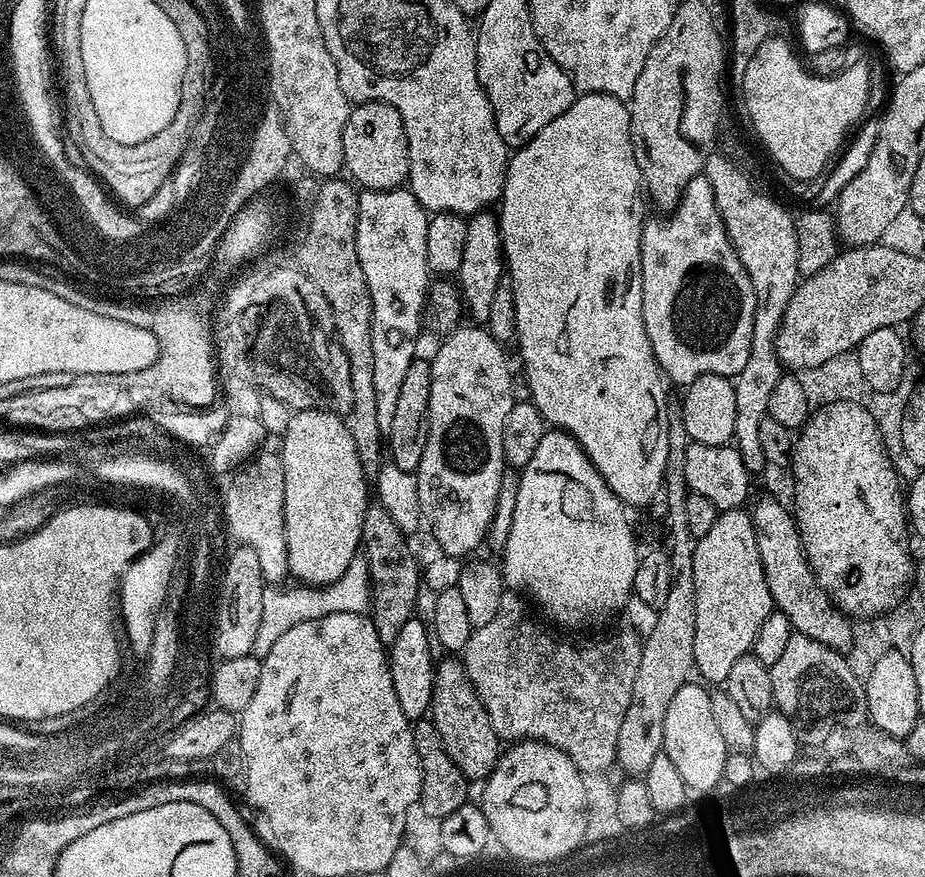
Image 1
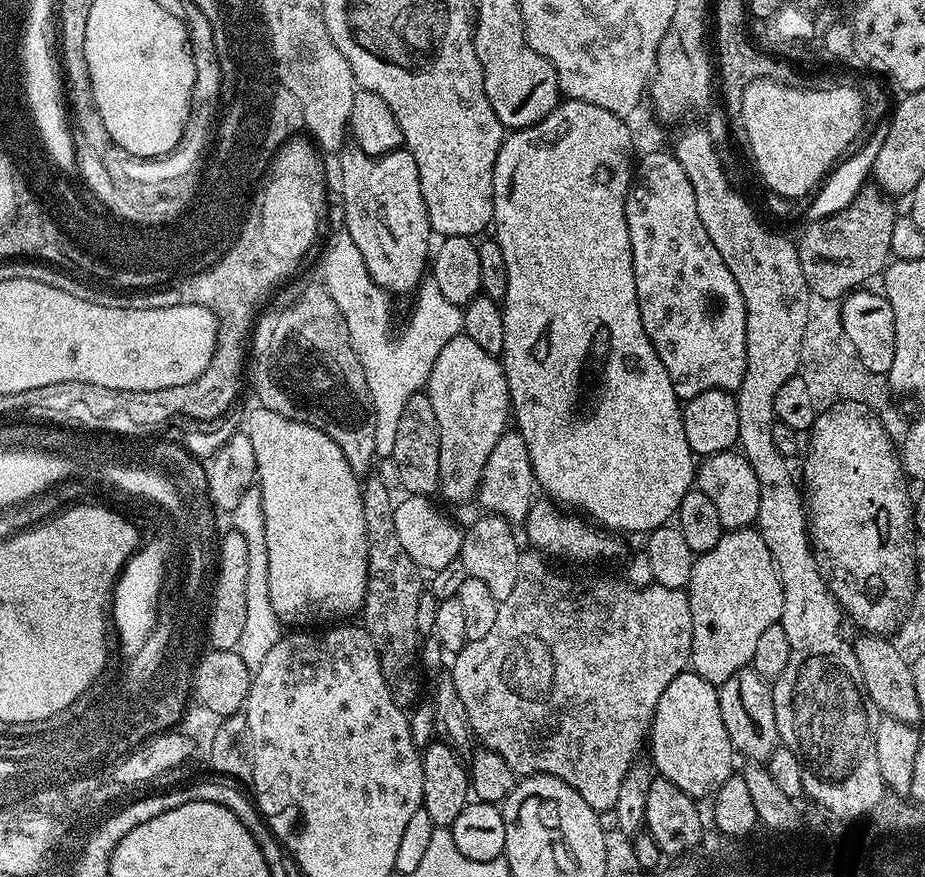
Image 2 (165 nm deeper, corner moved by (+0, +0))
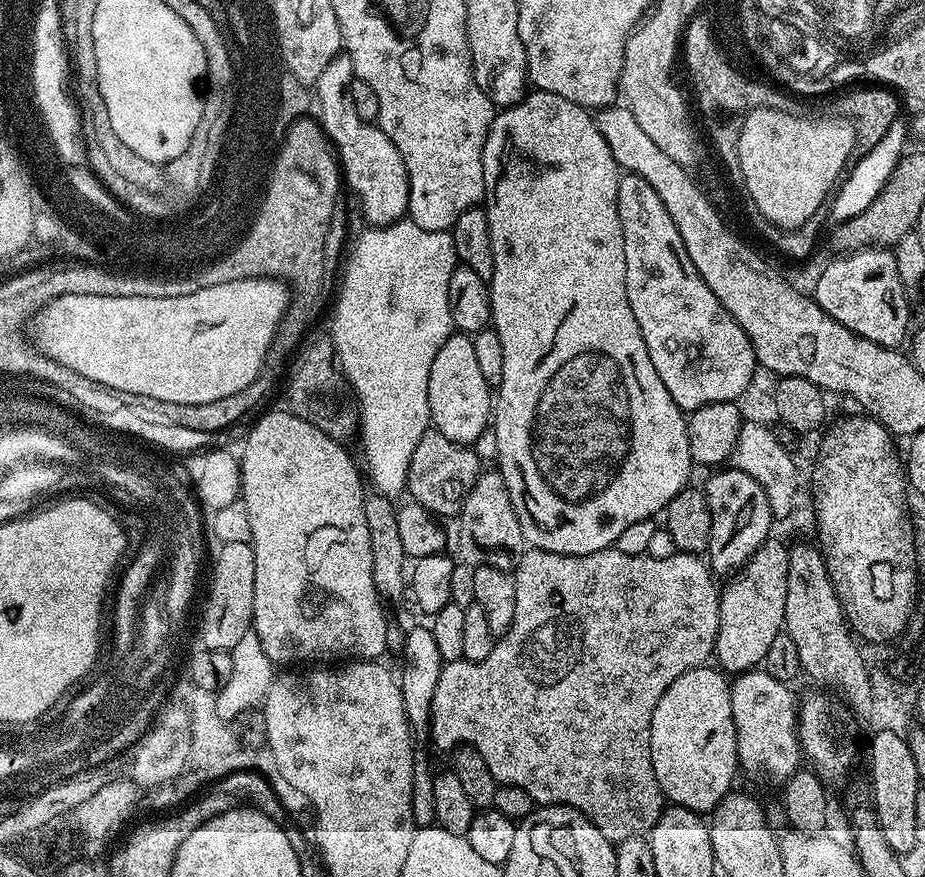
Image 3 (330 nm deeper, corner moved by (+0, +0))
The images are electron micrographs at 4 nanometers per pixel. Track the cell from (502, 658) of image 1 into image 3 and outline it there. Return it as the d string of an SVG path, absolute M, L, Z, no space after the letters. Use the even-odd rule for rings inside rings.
M528 548L516 561L516 601L514 602L514 622L507 632L493 643L487 658L482 662L466 659L450 660L443 665L438 684L434 687L430 739L442 751L451 753L463 745L468 745L481 755L490 768L490 774L501 785L509 784L526 790L537 805L565 804L588 817L605 838L613 842L651 833L664 812L666 801L664 792L654 778L654 766L650 762L650 722L654 718L654 706L658 698L666 694L666 686L674 678L682 678L695 668L703 668L713 659L718 638L720 621L720 588L714 573L699 555L676 551L670 558L654 558L647 554L626 554L617 548L603 548L594 554L571 556L554 554L546 550Z

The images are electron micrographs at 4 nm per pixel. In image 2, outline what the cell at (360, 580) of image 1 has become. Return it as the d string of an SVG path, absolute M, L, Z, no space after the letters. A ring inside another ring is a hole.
M253 486L246 494L242 494L242 502L234 506L230 520L232 520L231 527L234 531L246 538L246 622L241 636L238 637L235 650L246 666L255 670L262 662L262 658L270 654L274 642L278 642L282 635L282 621L278 618L278 614L274 614L274 606L270 606L266 522L259 487Z

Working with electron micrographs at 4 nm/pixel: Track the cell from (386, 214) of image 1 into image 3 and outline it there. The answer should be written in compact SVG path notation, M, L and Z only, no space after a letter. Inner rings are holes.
M347 54L336 56L326 65L326 70L322 70L314 85L316 100L320 103L318 121L338 157L343 183L347 187L349 184L353 194L360 199L360 208L368 219L367 223L372 226L393 224L396 220L405 219L408 211L410 182L406 162L402 162L398 146L386 138L380 127L358 118L352 93L355 75L354 62Z

